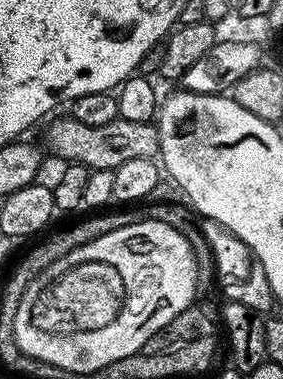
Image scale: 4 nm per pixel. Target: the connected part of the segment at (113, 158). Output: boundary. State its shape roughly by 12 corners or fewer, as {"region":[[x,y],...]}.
{"region":[[53,118],[43,146],[63,161],[115,171],[156,159],[152,123]]}

